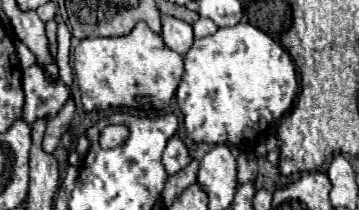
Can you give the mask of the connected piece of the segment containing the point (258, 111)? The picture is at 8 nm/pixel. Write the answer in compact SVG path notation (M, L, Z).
M238 22L230 28L218 28L218 32L212 36L194 40L184 56L184 76L176 94L184 114L186 134L194 142L240 144L242 140L254 142L258 136L266 134L268 128L290 110L298 94L298 78L290 54L278 42L248 22Z

